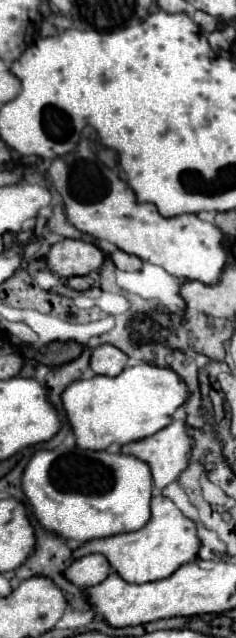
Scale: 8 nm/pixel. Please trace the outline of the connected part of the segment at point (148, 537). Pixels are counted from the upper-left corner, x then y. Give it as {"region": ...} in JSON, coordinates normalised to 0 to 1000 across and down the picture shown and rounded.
{"region":[[[657,777],[640,784],[640,815],[581,834],[547,837],[496,837],[428,846],[386,846],[352,856],[335,856],[309,871],[343,875],[360,868],[411,865],[436,868],[479,893],[555,915],[614,915],[657,912],[725,903],[758,887],[809,881],[835,875],[835,865],[852,859],[852,846],[835,840],[835,824],[809,812],[792,812],[716,781]]]}

